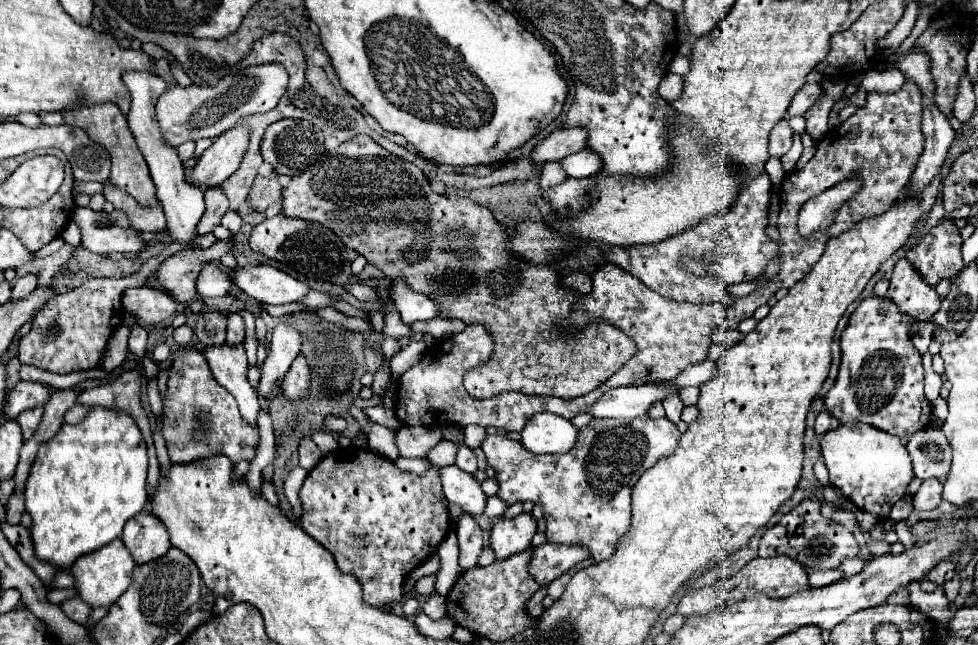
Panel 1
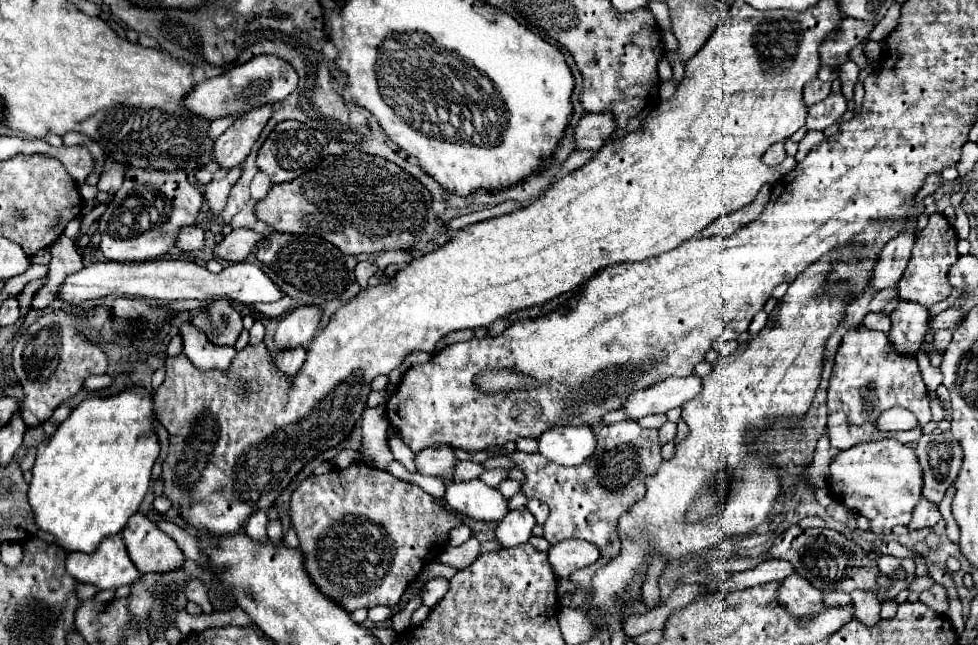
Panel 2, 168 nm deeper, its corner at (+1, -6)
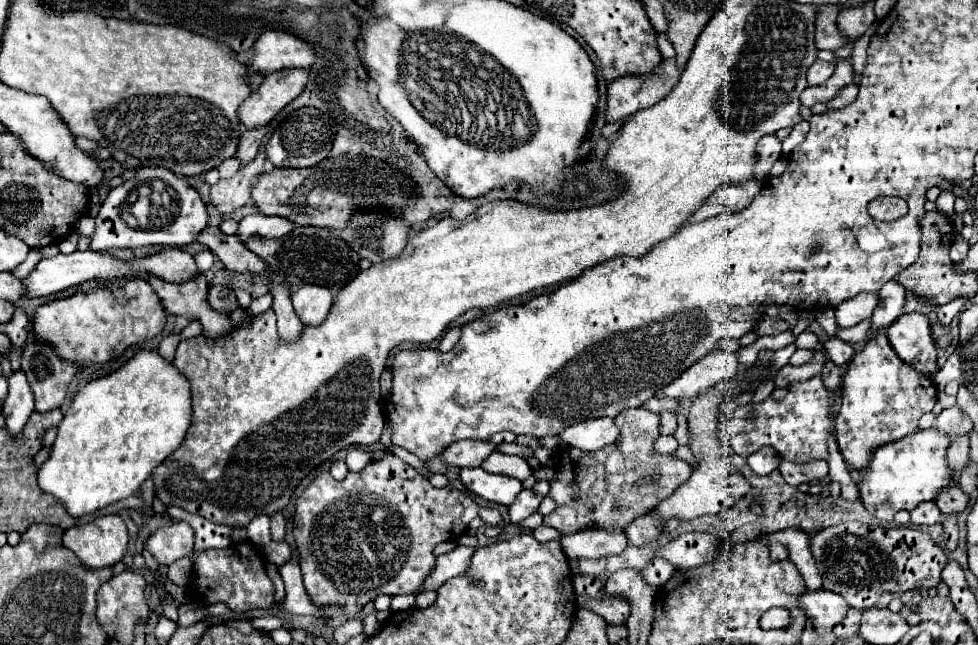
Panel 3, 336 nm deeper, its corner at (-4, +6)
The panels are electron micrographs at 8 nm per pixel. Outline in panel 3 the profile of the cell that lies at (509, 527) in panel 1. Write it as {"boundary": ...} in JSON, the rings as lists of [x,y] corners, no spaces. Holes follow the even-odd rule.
{"boundary":[[[522,489],[516,497],[516,501],[508,507],[508,513],[510,513],[510,521],[512,523],[520,523],[522,519],[526,519],[528,515],[532,515],[538,505],[542,503],[542,495],[534,493],[532,489]]]}

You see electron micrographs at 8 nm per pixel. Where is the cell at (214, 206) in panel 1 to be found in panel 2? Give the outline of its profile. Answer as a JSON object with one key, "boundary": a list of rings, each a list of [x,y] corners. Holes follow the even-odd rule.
{"boundary":[[[241,165],[233,167],[233,169],[217,169],[213,179],[205,185],[205,201],[207,201],[213,217],[219,217],[221,209],[225,209],[229,191],[237,183],[239,175],[241,175]]]}

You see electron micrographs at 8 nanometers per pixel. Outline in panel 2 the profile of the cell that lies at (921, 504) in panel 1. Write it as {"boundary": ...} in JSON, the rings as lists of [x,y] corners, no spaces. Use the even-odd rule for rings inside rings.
{"boundary":[[[921,497],[921,501],[913,509],[913,519],[909,523],[909,529],[923,529],[923,527],[933,527],[941,519],[941,513],[933,501],[927,497]]]}

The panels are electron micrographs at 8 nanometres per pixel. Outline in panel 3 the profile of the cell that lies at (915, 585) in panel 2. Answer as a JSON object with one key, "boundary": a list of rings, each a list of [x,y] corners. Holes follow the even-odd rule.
{"boundary":[[[828,527],[812,537],[810,549],[824,581],[824,589],[846,597],[846,603],[860,611],[872,607],[882,609],[892,601],[892,597],[900,597],[910,589],[938,587],[940,573],[948,561],[944,551],[928,533],[908,527],[874,531],[874,541],[868,543],[868,553],[848,551],[844,545],[834,541],[834,527]]]}

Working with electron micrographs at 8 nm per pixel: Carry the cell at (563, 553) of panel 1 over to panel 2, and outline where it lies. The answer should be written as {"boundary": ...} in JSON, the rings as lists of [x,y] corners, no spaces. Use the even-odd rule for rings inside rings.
{"boundary":[[[567,539],[549,549],[549,565],[557,577],[569,577],[573,571],[593,565],[599,559],[599,549],[589,541]]]}

